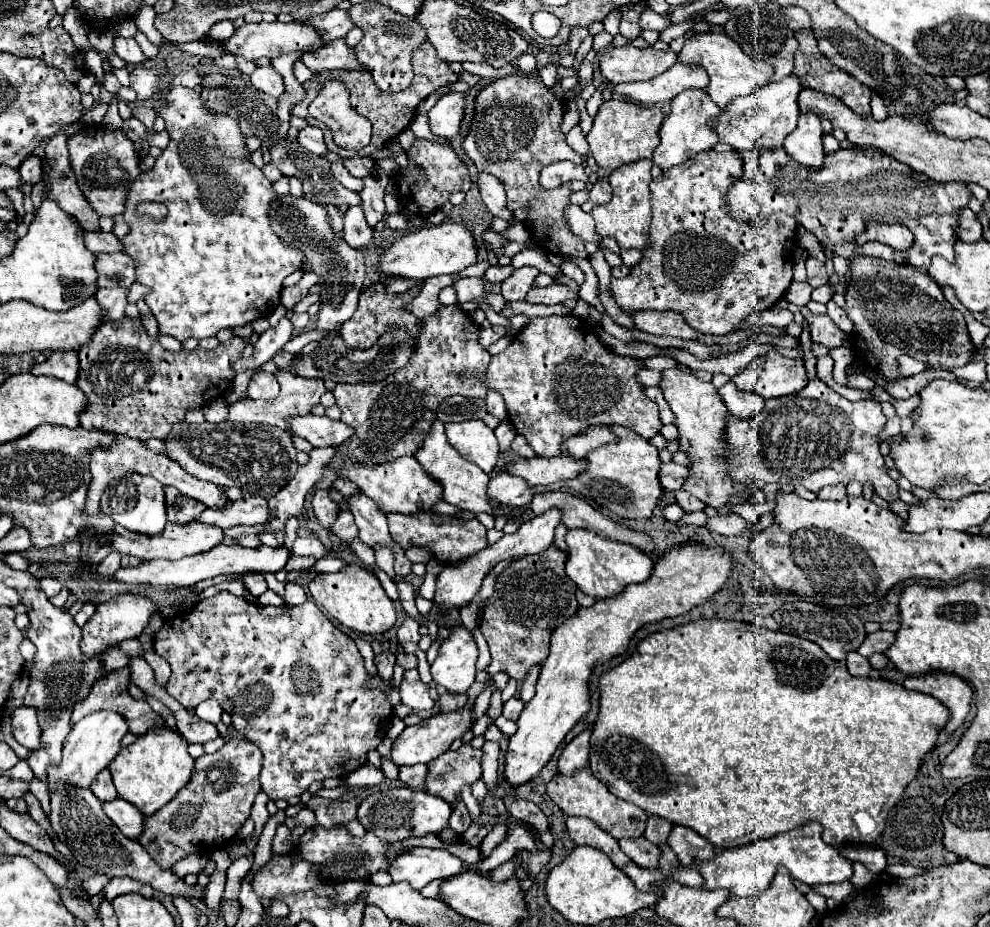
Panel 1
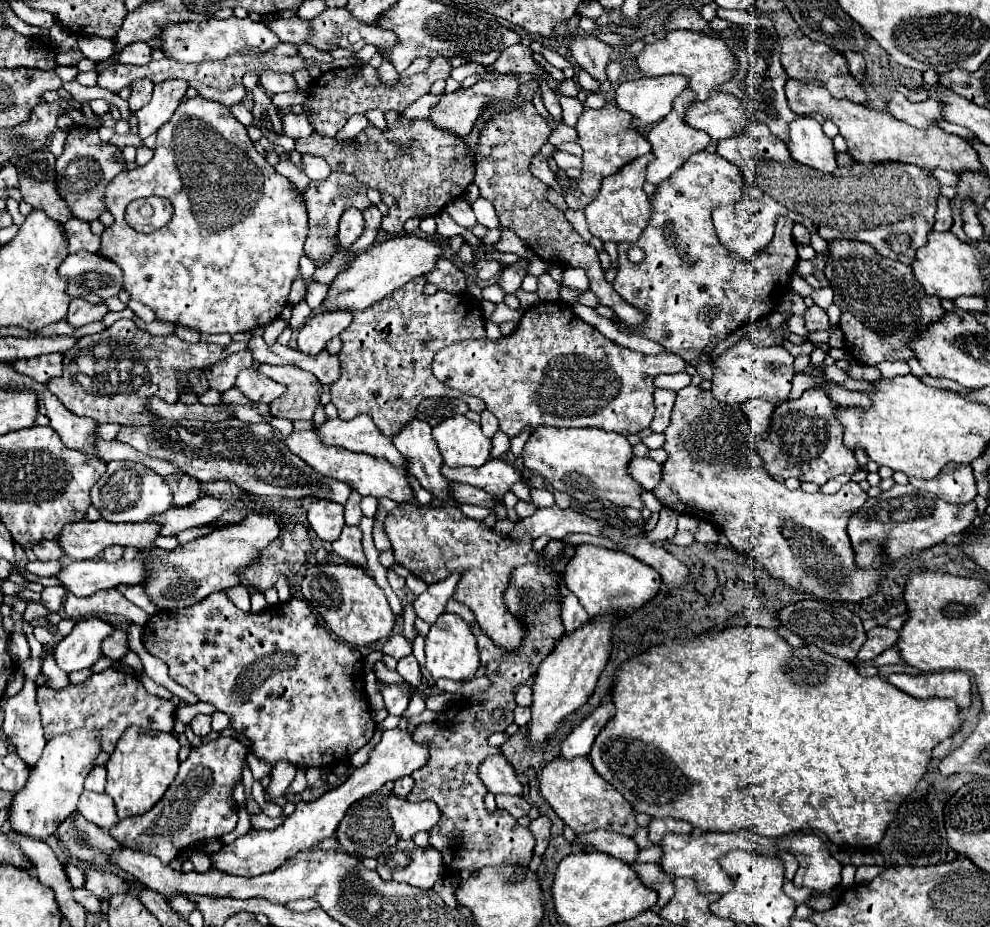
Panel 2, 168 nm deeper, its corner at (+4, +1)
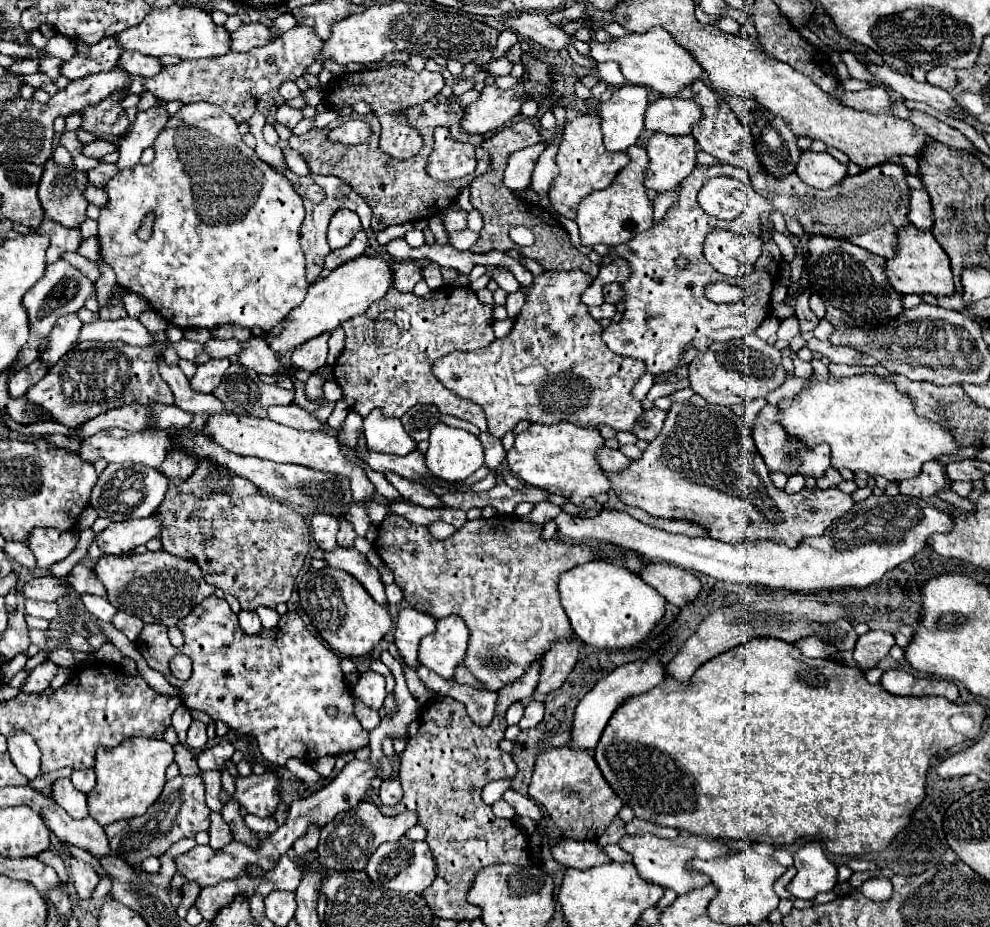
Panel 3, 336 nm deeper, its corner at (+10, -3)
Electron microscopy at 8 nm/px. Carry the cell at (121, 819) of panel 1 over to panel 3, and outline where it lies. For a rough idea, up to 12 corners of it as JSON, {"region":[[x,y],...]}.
{"region":[[69,778],[53,782],[53,800],[81,820],[89,816],[87,796]]}

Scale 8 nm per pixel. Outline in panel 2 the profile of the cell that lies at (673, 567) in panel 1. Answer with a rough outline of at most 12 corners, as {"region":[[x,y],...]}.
{"region":[[605,616],[563,636],[533,682],[531,742],[591,696],[611,654]]}

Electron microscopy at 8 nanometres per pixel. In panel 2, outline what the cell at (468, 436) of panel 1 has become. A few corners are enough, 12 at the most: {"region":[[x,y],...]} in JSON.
{"region":[[453,416],[433,438],[449,468],[483,466],[491,440]]}

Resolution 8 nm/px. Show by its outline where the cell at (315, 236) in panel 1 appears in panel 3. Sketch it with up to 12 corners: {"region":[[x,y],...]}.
{"region":[[327,334],[297,346],[295,366],[315,372],[327,360]]}

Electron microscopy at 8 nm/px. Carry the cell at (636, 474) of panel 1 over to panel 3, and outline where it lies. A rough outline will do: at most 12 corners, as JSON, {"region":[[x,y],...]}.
{"region":[[531,424],[507,452],[523,482],[579,506],[611,490],[599,430]]}

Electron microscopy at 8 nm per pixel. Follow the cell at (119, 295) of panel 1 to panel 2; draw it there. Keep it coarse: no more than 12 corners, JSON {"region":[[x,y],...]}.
{"region":[[71,300],[65,320],[73,328],[105,318],[109,308]]}

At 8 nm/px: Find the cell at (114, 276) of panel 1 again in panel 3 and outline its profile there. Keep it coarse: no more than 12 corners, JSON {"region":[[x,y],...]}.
{"region":[[67,260],[47,266],[23,302],[31,336],[15,368],[37,360],[39,338],[95,292]]}

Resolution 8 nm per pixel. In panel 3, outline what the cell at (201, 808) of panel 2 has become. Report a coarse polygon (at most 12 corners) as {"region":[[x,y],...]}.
{"region":[[201,774],[167,780],[157,802],[107,826],[129,864],[209,832]]}

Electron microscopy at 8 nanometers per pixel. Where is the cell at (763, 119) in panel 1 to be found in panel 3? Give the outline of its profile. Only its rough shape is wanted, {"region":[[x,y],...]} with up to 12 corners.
{"region":[[663,96],[649,104],[645,128],[691,134],[703,118],[695,100]]}

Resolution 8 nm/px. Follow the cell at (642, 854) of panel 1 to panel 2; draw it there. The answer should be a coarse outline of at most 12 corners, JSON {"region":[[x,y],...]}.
{"region":[[611,830],[579,836],[577,846],[595,850],[633,864],[637,844]]}

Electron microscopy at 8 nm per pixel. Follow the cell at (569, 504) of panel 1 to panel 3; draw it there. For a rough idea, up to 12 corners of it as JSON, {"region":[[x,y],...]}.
{"region":[[643,564],[639,576],[675,606],[701,582],[671,564]]}

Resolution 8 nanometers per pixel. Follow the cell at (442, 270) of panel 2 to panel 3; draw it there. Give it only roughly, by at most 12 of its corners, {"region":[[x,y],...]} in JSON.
{"region":[[411,260],[393,262],[393,288],[411,292],[423,268]]}

